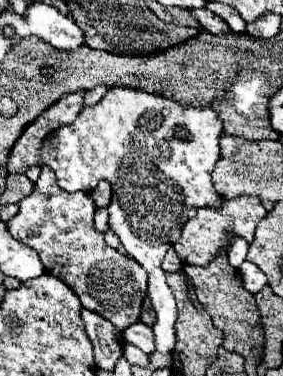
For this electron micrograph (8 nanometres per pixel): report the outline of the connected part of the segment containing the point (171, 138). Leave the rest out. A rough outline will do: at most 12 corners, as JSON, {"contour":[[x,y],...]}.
{"contour":[[112,88],[40,146],[66,192],[112,184],[110,228],[148,272],[160,264],[192,206],[218,208],[222,120]]}

